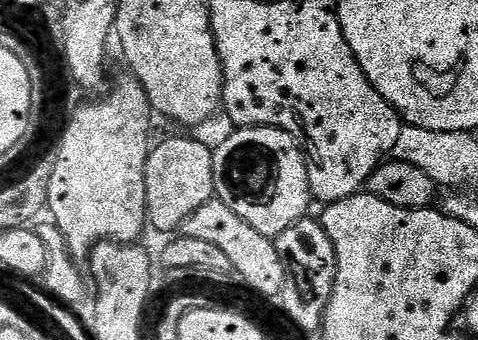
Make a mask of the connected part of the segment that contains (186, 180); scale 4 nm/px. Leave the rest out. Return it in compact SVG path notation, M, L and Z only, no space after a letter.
M192 135L158 141L149 148L148 162L144 168L148 225L160 233L172 235L183 230L184 224L190 215L194 215L194 211L198 211L198 207L213 200L216 192L213 150L198 143Z

